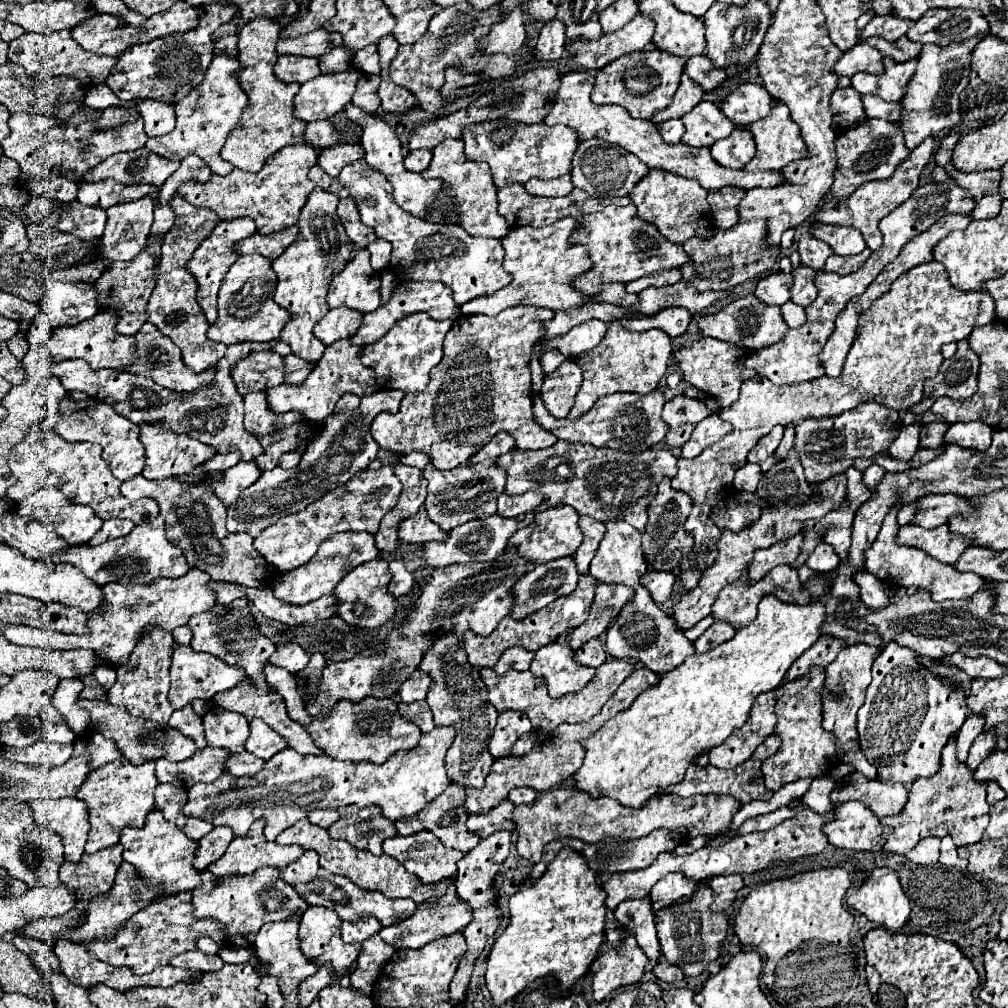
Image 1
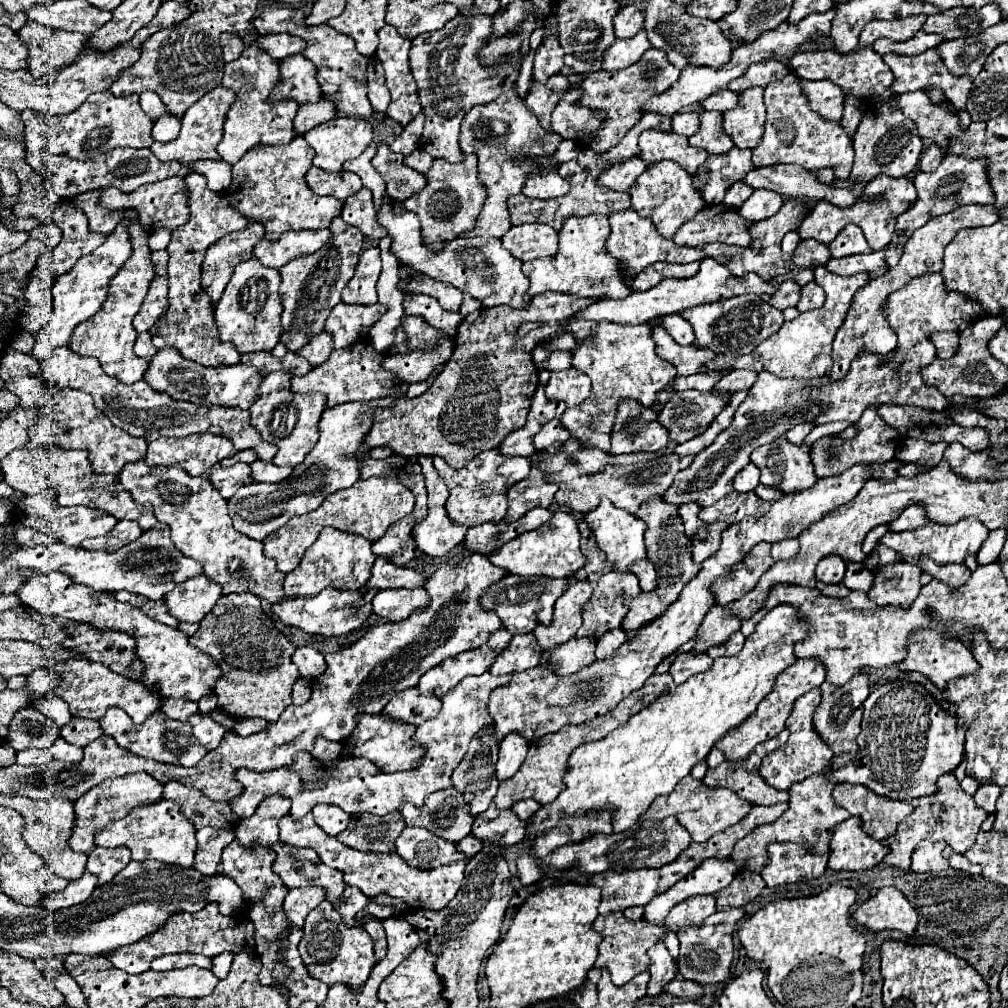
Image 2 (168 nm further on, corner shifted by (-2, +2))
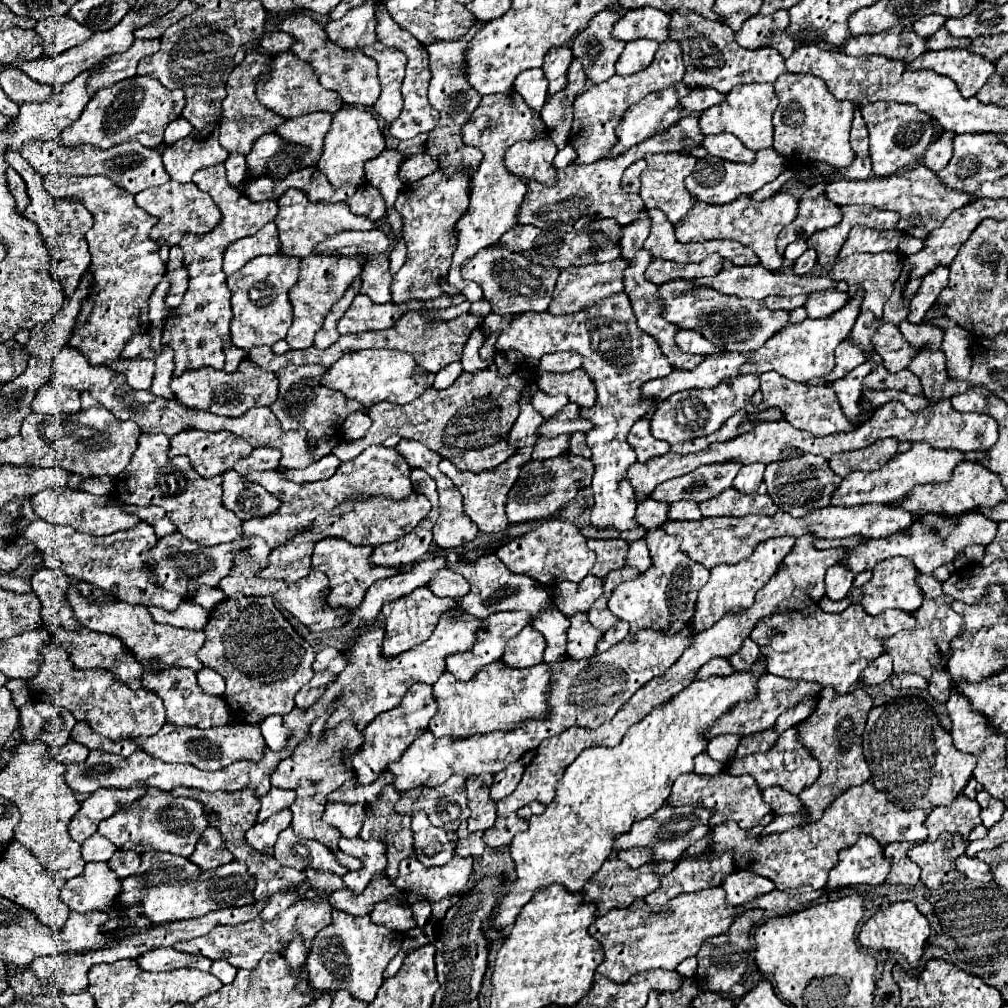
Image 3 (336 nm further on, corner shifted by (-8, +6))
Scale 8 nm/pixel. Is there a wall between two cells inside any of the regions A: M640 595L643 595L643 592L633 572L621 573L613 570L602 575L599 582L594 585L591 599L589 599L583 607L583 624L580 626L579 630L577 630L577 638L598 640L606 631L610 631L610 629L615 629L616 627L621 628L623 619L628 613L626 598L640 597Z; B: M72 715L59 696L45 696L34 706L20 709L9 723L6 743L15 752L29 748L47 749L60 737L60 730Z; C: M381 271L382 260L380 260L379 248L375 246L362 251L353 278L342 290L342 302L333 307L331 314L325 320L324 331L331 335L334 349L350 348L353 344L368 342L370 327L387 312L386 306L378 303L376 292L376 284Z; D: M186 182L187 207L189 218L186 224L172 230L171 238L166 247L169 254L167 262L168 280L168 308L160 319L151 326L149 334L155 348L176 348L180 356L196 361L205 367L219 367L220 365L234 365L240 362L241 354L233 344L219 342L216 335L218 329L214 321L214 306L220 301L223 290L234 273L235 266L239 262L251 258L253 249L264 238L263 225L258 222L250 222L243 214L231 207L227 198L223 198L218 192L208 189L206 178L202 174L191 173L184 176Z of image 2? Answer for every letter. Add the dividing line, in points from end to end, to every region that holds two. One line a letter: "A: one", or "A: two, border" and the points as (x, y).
A: one
B: two, border (34, 705), (47, 716), (60, 729)
C: two, border (342, 302), (365, 305), (377, 303)
D: two, border (250, 223), (244, 228), (223, 235), (204, 252), (200, 284), (213, 306)

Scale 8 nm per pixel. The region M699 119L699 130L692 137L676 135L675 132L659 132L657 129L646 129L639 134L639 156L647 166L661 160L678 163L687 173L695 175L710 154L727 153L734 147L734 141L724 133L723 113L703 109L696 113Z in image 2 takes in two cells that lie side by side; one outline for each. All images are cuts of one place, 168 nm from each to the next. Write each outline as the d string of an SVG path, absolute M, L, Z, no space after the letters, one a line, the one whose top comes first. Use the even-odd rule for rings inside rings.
M703 109L696 113L699 130L688 138L689 145L710 154L727 153L734 147L734 141L724 133L723 113Z
M646 129L639 134L639 156L647 166L661 160L678 163L687 173L695 175L710 153L691 147L688 138L675 132Z

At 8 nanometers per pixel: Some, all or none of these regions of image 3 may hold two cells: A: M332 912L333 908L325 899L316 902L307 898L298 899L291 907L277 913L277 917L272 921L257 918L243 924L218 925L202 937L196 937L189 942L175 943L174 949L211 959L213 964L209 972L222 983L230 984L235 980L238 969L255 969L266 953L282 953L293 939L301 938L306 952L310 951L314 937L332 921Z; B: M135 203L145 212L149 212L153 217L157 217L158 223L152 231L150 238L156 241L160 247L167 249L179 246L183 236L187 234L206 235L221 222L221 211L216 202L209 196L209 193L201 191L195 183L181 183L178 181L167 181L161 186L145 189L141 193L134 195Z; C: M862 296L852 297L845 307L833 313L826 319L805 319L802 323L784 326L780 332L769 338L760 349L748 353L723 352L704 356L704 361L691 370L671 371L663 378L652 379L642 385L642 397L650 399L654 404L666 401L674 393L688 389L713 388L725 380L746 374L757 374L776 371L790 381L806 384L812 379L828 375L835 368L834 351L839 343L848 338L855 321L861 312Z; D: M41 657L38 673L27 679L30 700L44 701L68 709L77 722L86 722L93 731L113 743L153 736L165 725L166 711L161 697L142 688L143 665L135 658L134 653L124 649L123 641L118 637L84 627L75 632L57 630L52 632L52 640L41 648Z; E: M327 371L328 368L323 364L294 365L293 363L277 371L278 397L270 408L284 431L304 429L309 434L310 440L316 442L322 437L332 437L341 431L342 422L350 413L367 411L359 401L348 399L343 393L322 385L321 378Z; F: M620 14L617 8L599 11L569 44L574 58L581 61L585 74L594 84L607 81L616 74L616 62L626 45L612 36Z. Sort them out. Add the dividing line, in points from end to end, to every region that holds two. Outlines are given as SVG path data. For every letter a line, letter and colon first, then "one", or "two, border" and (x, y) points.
A: two, border (213, 961), (223, 959), (237, 969)
B: one
C: one
D: two, border (51, 640), (65, 649), (67, 657), (77, 668), (109, 670), (130, 688), (141, 688)
E: one
F: one

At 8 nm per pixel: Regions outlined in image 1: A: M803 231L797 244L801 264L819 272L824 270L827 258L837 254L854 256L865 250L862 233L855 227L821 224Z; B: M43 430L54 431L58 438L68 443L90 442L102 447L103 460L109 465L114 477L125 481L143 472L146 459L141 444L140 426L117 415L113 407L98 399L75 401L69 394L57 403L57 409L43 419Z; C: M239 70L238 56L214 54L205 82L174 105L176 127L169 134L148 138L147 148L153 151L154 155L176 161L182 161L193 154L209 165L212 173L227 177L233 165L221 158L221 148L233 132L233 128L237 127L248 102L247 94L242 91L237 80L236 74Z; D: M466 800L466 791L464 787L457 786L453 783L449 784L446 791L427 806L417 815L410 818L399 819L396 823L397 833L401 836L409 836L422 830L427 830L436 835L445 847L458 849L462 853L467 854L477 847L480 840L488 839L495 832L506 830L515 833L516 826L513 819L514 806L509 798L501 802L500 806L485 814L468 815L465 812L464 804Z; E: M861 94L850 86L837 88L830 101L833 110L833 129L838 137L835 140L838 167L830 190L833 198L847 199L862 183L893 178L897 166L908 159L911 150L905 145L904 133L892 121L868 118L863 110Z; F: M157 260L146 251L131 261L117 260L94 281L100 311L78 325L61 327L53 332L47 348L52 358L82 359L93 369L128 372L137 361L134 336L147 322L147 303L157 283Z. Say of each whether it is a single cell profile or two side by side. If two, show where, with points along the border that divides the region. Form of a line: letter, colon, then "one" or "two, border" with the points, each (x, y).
A: two, border (810, 233), (824, 240), (834, 253)
B: one
C: one
D: two, border (468, 816), (465, 825), (480, 839)
E: two, border (868, 118), (858, 126), (838, 134)
F: two, border (100, 309), (112, 306), (117, 311), (115, 328), (123, 334), (133, 336)

